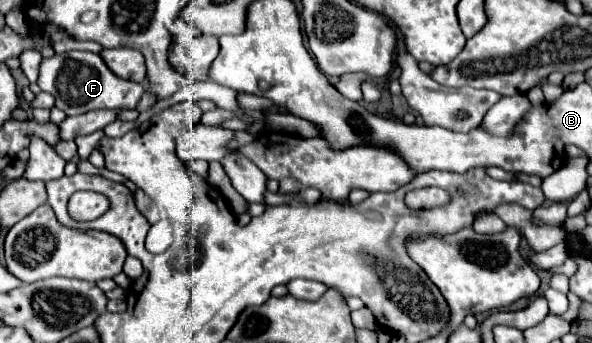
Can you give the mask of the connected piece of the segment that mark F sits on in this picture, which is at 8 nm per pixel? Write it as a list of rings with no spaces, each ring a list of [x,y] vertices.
[[[68,51],[62,55],[54,55],[52,59],[42,59],[38,85],[44,93],[50,93],[56,99],[56,107],[66,115],[80,115],[94,109],[136,109],[142,95],[144,85],[120,79],[114,75],[100,55],[90,51]]]

